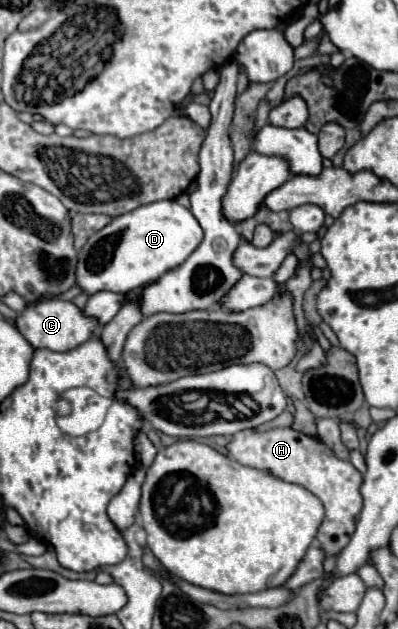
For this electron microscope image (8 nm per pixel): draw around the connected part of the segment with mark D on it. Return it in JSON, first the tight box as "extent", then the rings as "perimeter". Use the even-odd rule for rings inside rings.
{"extent":[77,199,203,295],"perimeter":[[[173,199],[143,205],[115,217],[107,227],[89,237],[79,251],[77,285],[93,295],[97,291],[129,293],[157,281],[167,271],[179,267],[203,241],[203,229],[195,215]]]}

